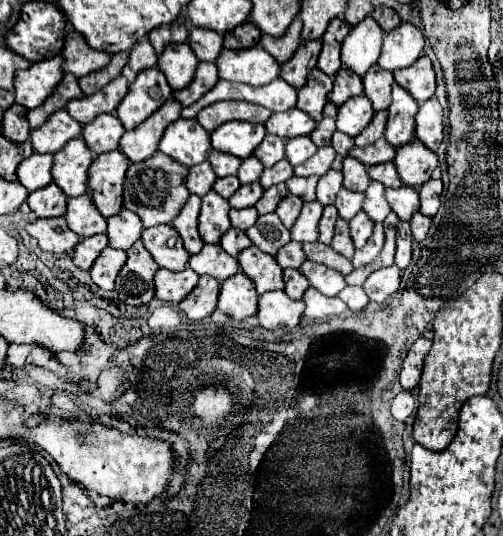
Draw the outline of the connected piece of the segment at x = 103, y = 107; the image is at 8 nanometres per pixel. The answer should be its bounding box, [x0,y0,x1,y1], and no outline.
[66,75,128,125]

